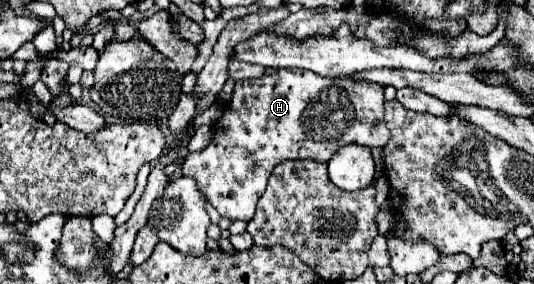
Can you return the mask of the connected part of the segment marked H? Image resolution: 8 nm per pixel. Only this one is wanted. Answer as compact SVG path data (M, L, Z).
M282 68L276 75L238 81L228 107L212 125L212 129L212 143L204 151L188 153L184 157L182 175L196 179L206 191L212 207L222 217L232 221L250 221L254 217L256 203L262 197L266 181L278 163L286 159L312 159L328 163L344 145L360 143L366 147L384 147L390 139L390 131L384 125L384 87L380 83L368 83L350 77L332 79L299 68Z

